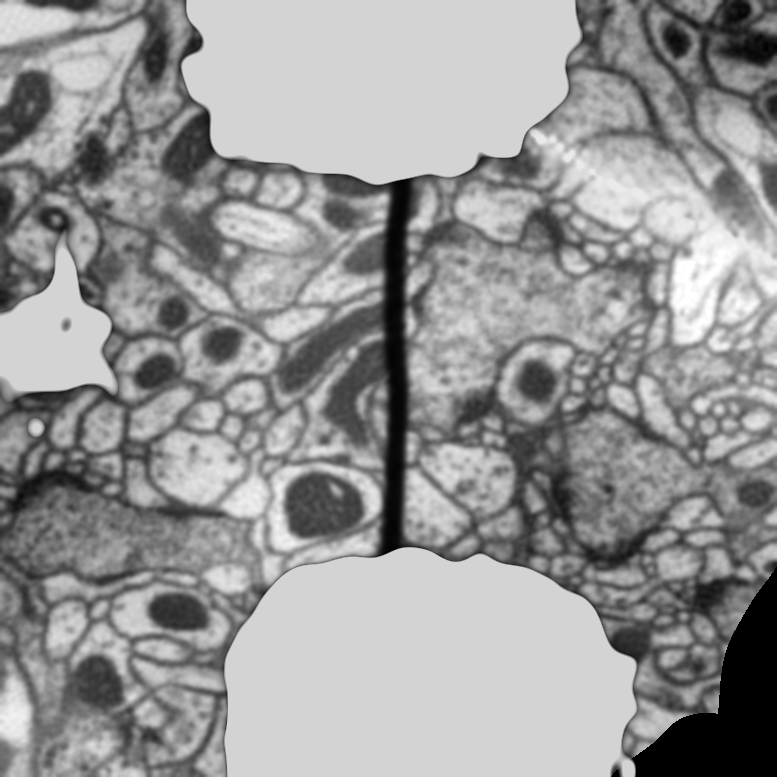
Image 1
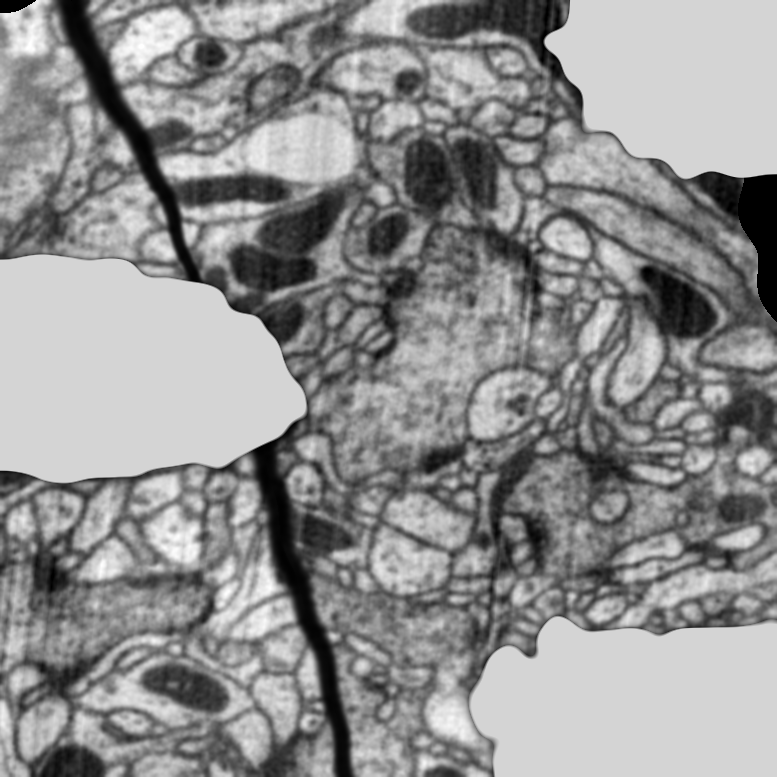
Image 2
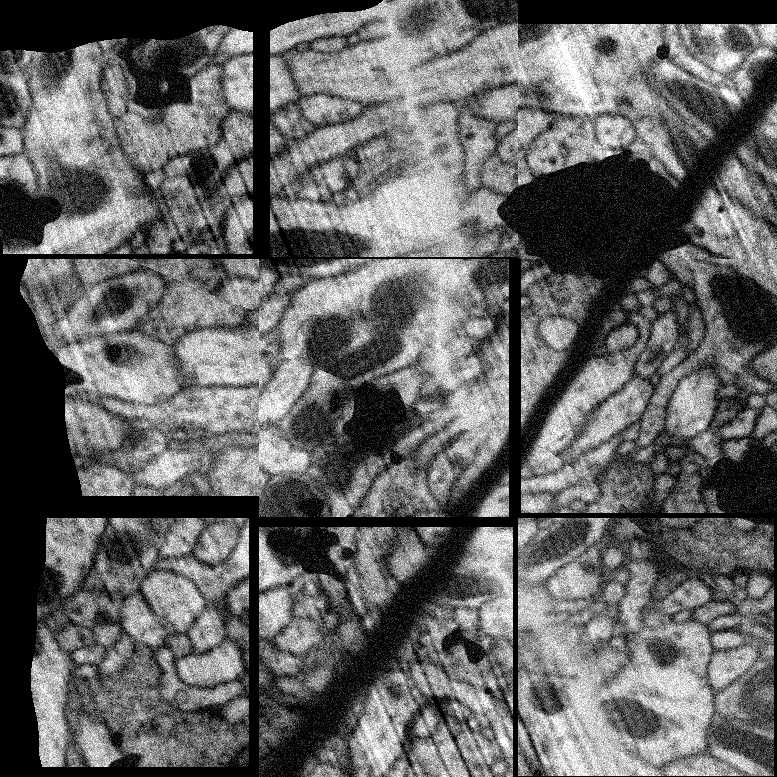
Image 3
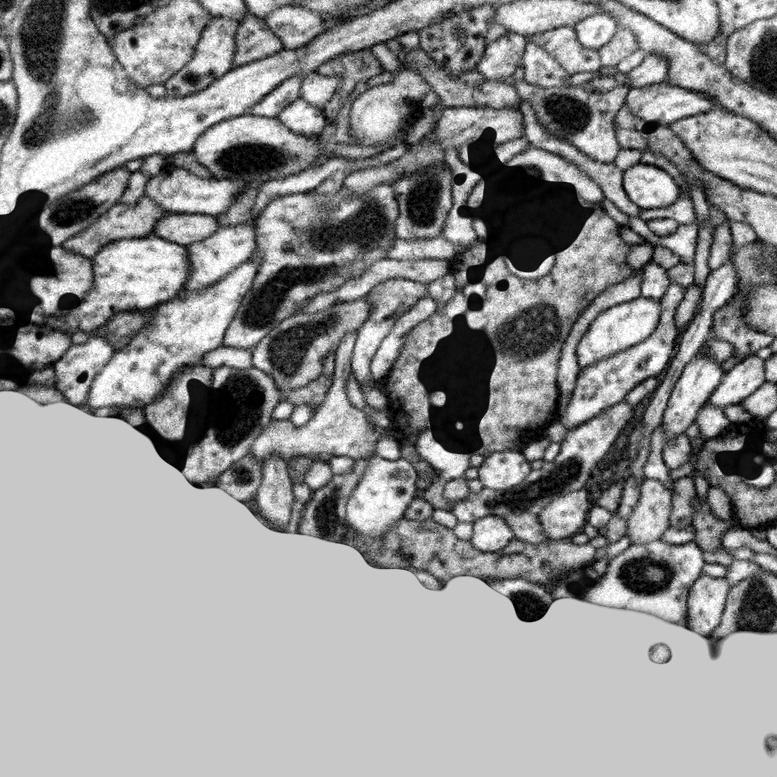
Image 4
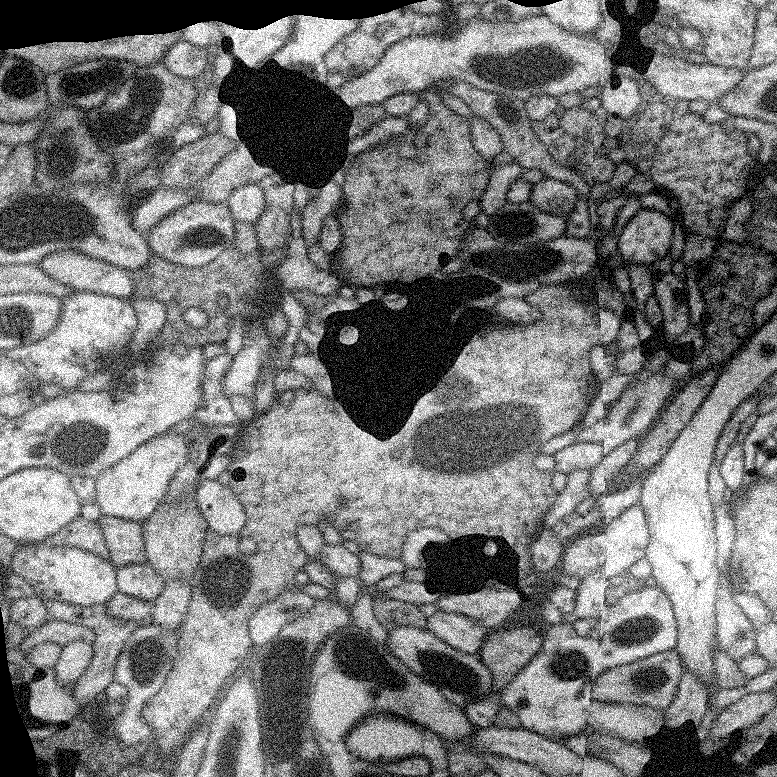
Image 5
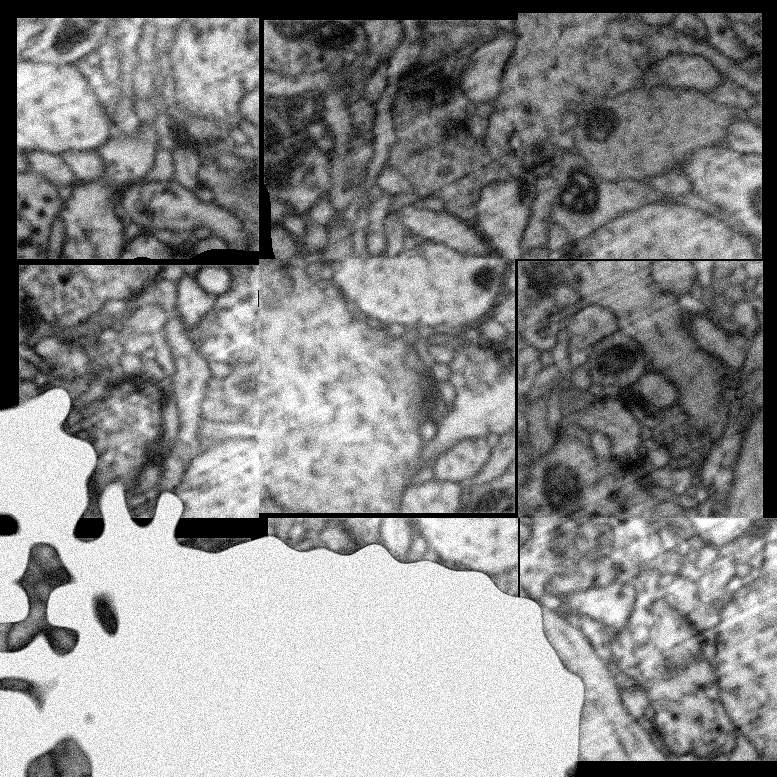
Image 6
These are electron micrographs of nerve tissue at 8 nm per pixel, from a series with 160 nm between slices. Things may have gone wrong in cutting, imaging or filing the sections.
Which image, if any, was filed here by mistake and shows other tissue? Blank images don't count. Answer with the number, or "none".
6

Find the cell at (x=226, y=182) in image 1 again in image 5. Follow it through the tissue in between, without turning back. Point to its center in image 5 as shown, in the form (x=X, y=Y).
(x=76, y=269)

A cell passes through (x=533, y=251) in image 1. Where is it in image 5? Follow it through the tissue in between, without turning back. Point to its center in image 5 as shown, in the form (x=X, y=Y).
(x=457, y=454)

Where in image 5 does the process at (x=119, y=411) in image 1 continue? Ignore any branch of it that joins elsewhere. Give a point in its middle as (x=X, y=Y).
(x=67, y=574)

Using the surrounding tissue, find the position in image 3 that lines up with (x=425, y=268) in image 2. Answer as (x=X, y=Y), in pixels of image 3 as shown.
(x=535, y=309)

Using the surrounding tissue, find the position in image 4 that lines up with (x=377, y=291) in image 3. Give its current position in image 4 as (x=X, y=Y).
(x=363, y=200)

